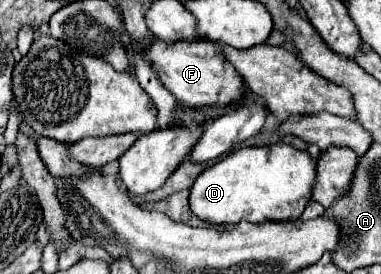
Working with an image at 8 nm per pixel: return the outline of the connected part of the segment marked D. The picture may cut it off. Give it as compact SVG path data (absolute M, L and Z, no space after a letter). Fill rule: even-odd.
M277 142L269 146L247 146L231 152L205 172L197 176L197 180L191 186L189 194L189 206L193 214L201 220L207 220L211 224L237 224L241 220L247 222L293 222L301 216L307 202L311 200L311 188L315 184L315 162L313 158L297 150L285 142Z

